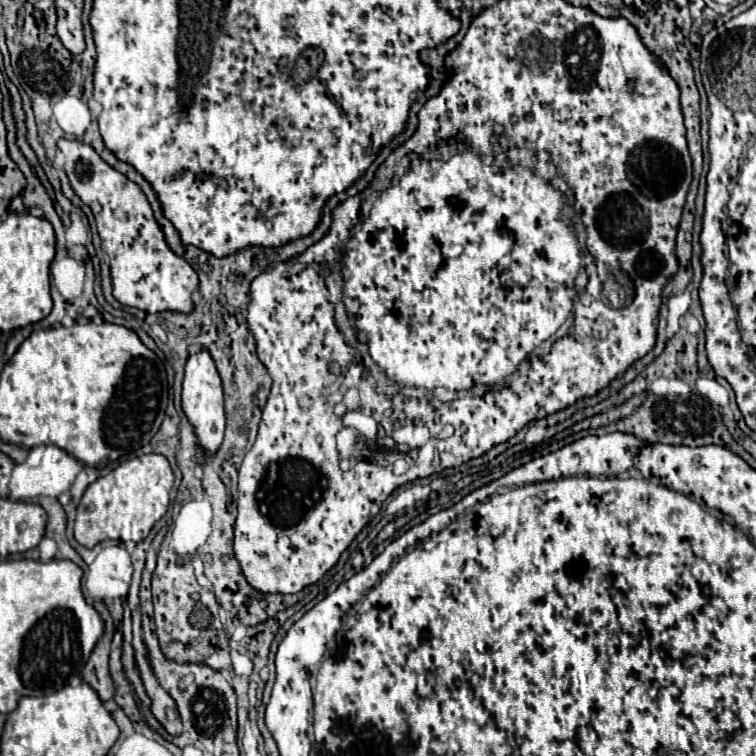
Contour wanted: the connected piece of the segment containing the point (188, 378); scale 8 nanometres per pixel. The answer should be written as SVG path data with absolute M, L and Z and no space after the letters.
M199 349L189 353L185 363L185 379L183 379L183 411L189 417L195 433L199 437L199 445L207 453L215 453L223 441L225 433L225 409L223 409L223 387L221 377L215 369L215 363L207 349Z

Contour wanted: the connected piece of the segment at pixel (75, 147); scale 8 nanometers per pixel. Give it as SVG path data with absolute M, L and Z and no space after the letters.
M61 139L59 149L65 155L65 171L71 187L95 215L101 247L109 255L111 263L115 299L147 313L161 313L167 309L191 311L191 293L199 285L195 269L181 255L175 255L169 249L141 187L109 167L87 143Z

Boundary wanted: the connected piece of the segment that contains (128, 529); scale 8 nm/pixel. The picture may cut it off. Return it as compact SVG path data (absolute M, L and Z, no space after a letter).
M159 453L121 461L111 473L95 479L81 497L75 519L75 539L83 547L93 547L105 539L143 541L155 521L159 521L169 507L169 493L173 489L173 471L169 461Z

